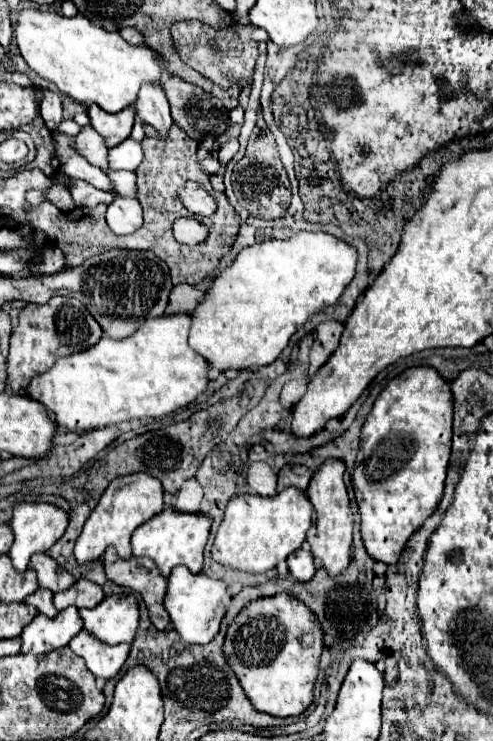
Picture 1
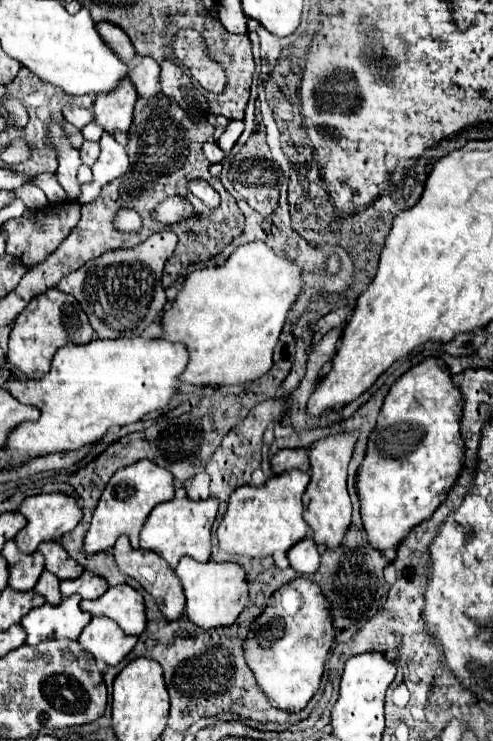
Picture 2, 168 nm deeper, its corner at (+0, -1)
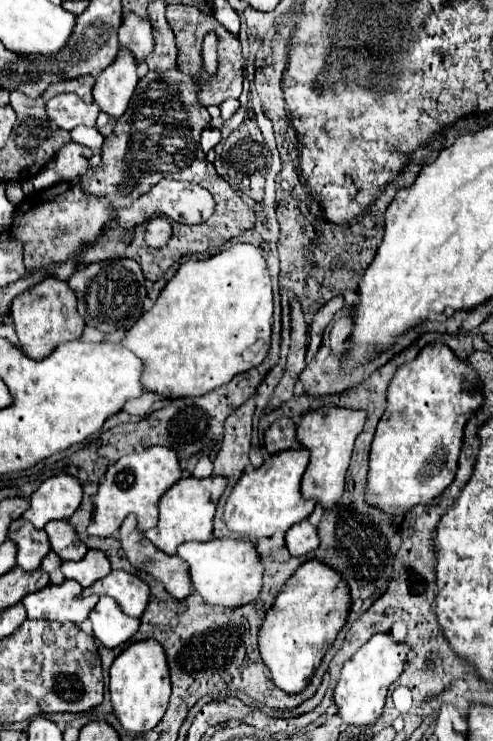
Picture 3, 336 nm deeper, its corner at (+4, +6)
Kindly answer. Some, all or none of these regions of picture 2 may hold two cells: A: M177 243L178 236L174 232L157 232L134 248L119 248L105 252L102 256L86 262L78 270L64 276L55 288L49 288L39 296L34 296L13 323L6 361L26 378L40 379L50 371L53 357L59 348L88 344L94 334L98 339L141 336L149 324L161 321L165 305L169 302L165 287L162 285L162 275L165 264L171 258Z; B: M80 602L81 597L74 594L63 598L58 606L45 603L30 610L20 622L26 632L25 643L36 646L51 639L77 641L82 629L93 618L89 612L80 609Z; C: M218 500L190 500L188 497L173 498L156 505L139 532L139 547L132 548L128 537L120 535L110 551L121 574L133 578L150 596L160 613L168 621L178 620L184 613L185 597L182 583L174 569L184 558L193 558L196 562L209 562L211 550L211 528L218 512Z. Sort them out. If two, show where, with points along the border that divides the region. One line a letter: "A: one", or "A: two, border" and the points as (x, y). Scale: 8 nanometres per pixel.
A: two, border (55, 288), (69, 293), (77, 301), (87, 315), (89, 324), (95, 333)
B: one
C: two, border (139, 547), (154, 551), (173, 569)

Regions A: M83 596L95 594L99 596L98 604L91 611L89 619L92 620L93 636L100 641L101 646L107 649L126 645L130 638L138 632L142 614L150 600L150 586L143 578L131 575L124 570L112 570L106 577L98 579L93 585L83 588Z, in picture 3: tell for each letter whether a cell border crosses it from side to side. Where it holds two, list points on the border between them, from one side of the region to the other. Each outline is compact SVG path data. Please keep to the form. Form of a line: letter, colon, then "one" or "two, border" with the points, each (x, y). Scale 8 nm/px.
A: two, border (99, 596), (110, 596), (127, 615), (139, 618)

